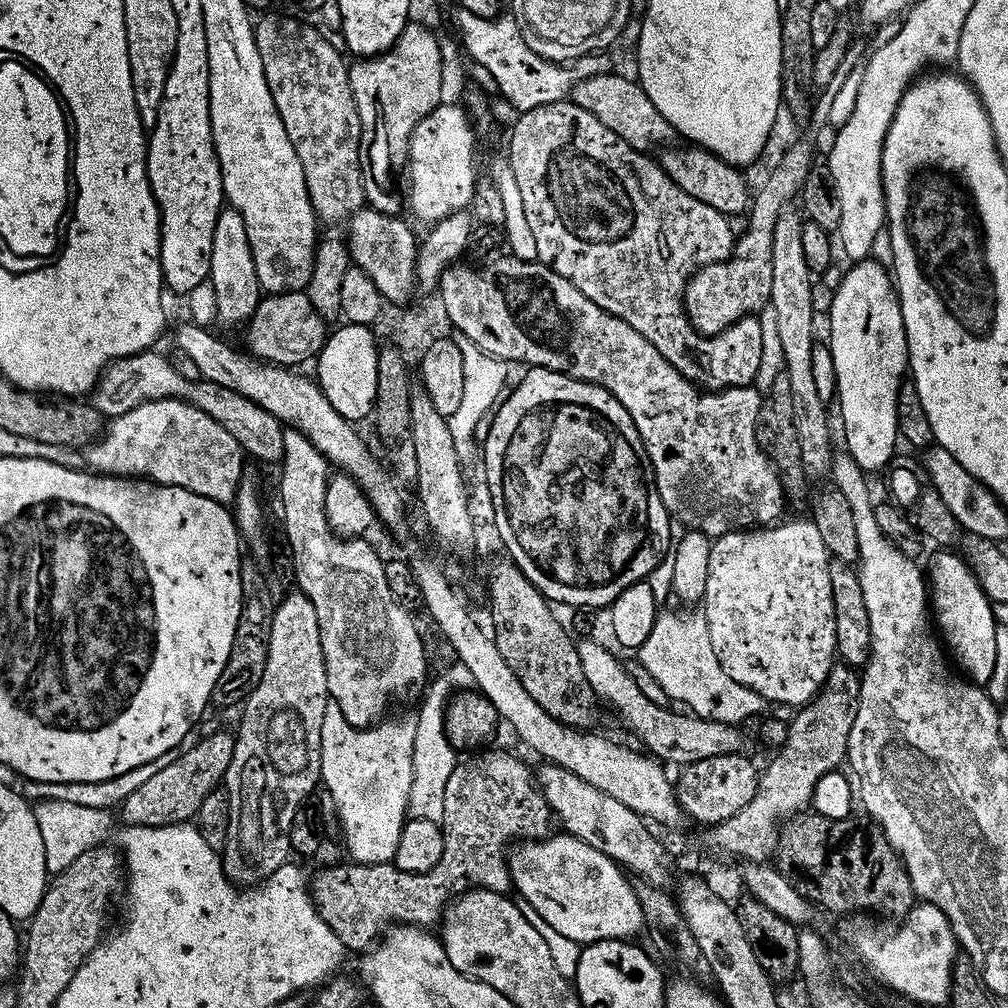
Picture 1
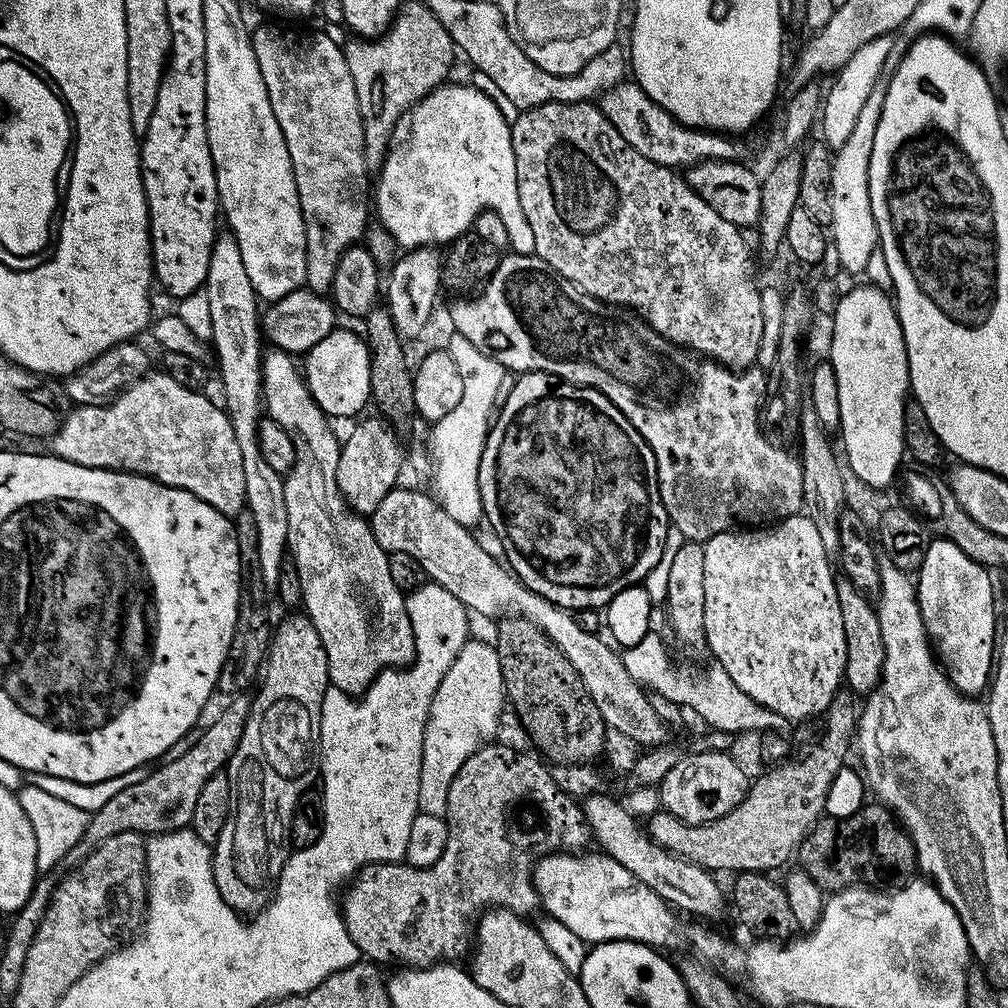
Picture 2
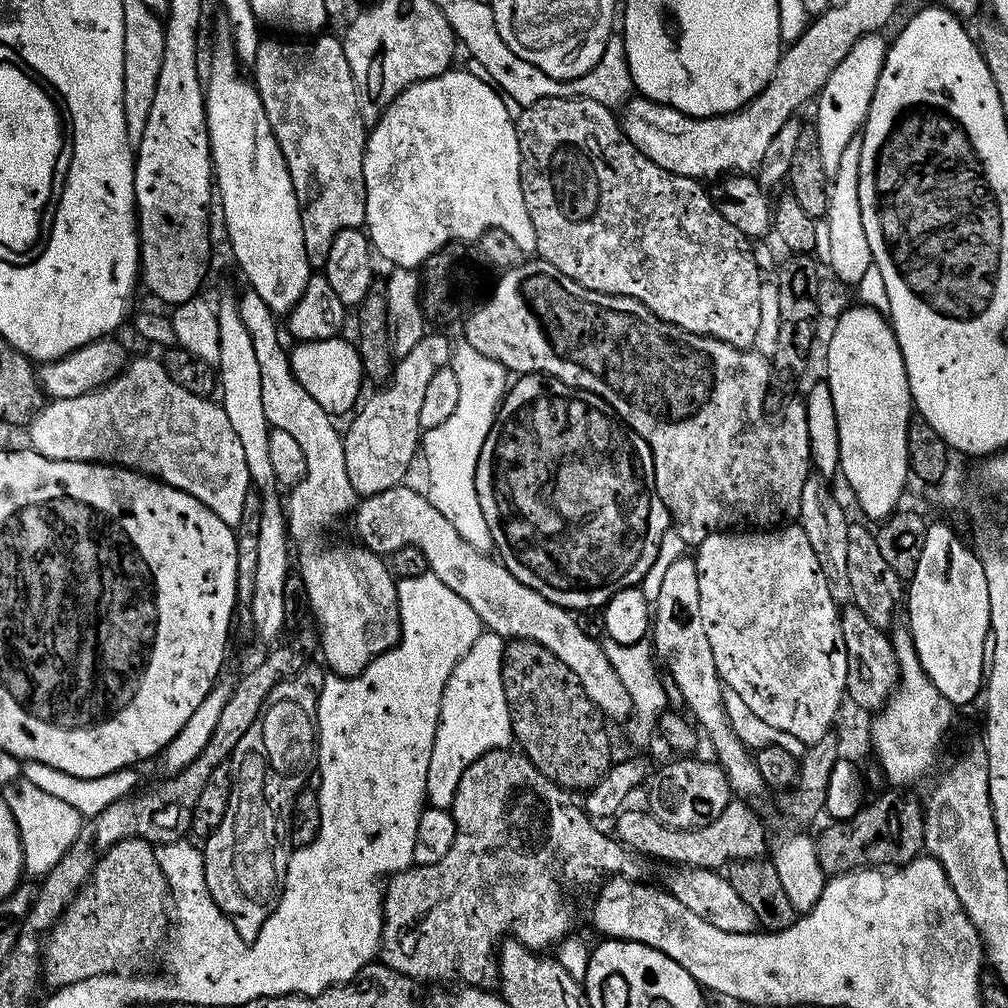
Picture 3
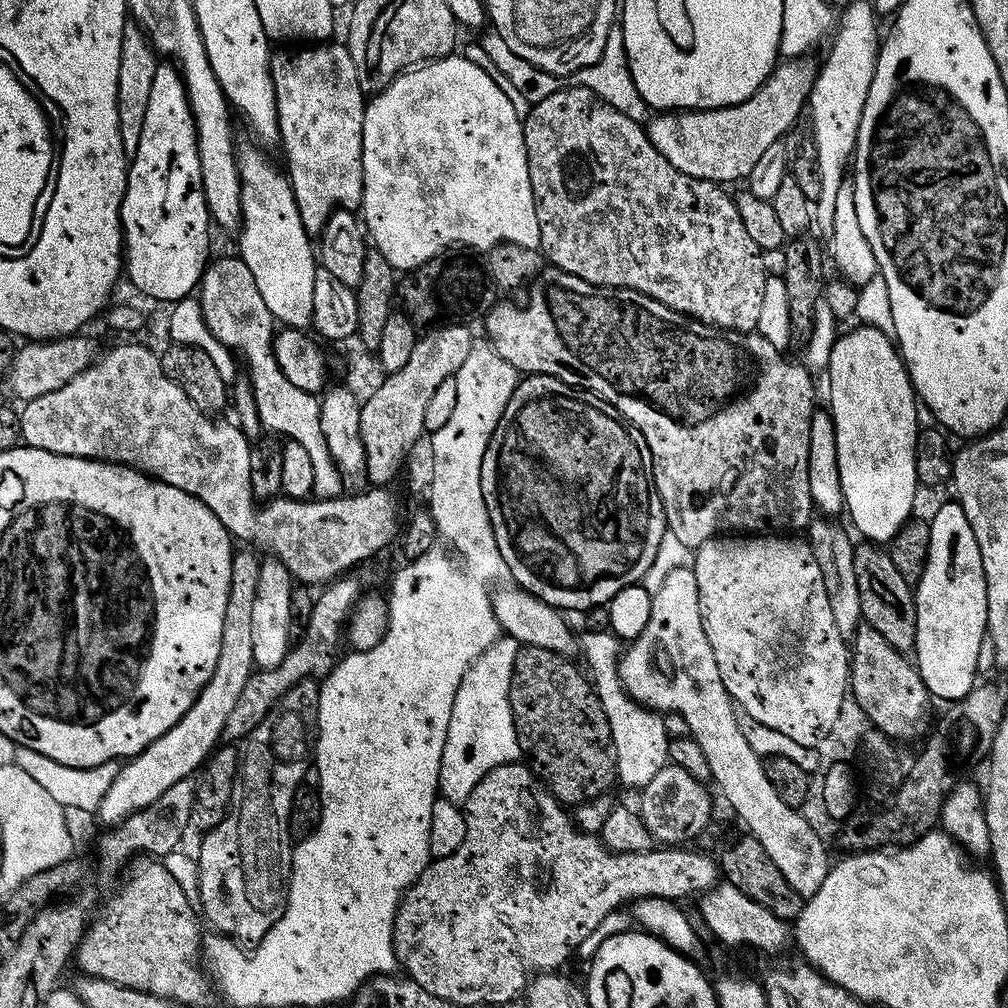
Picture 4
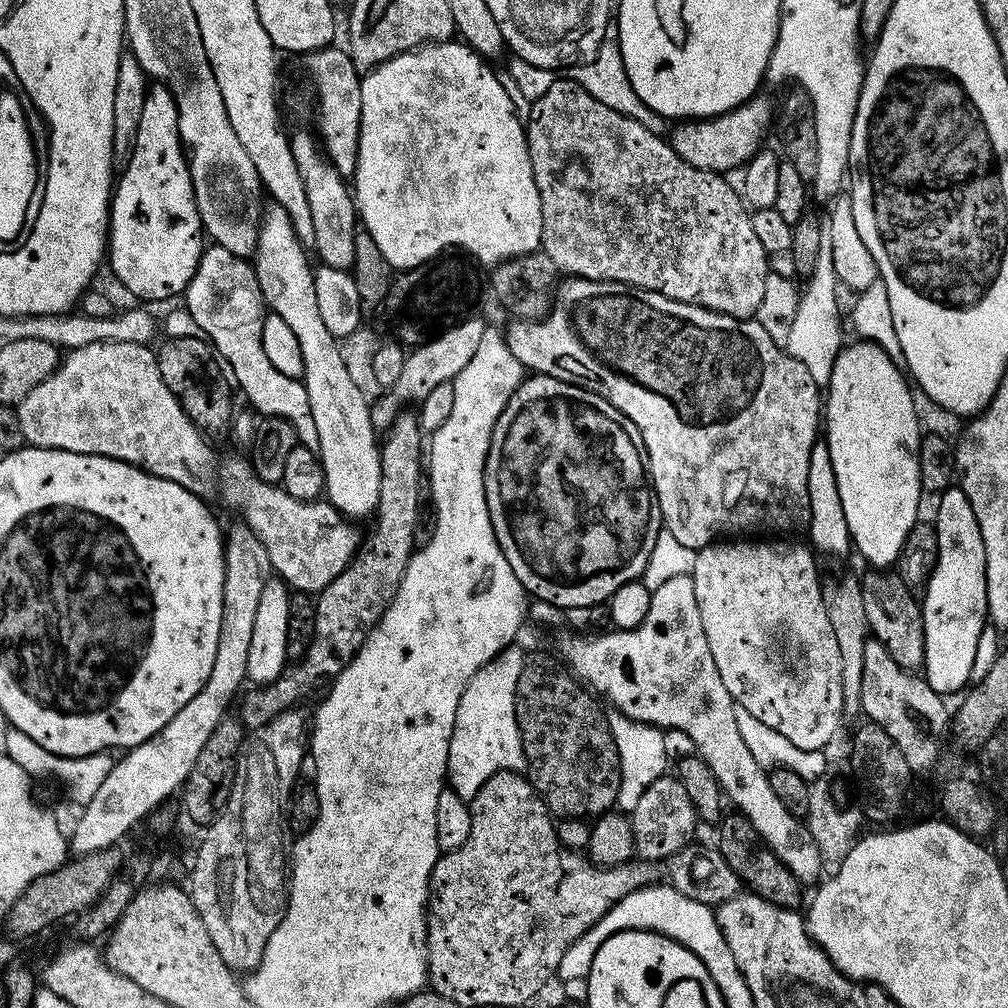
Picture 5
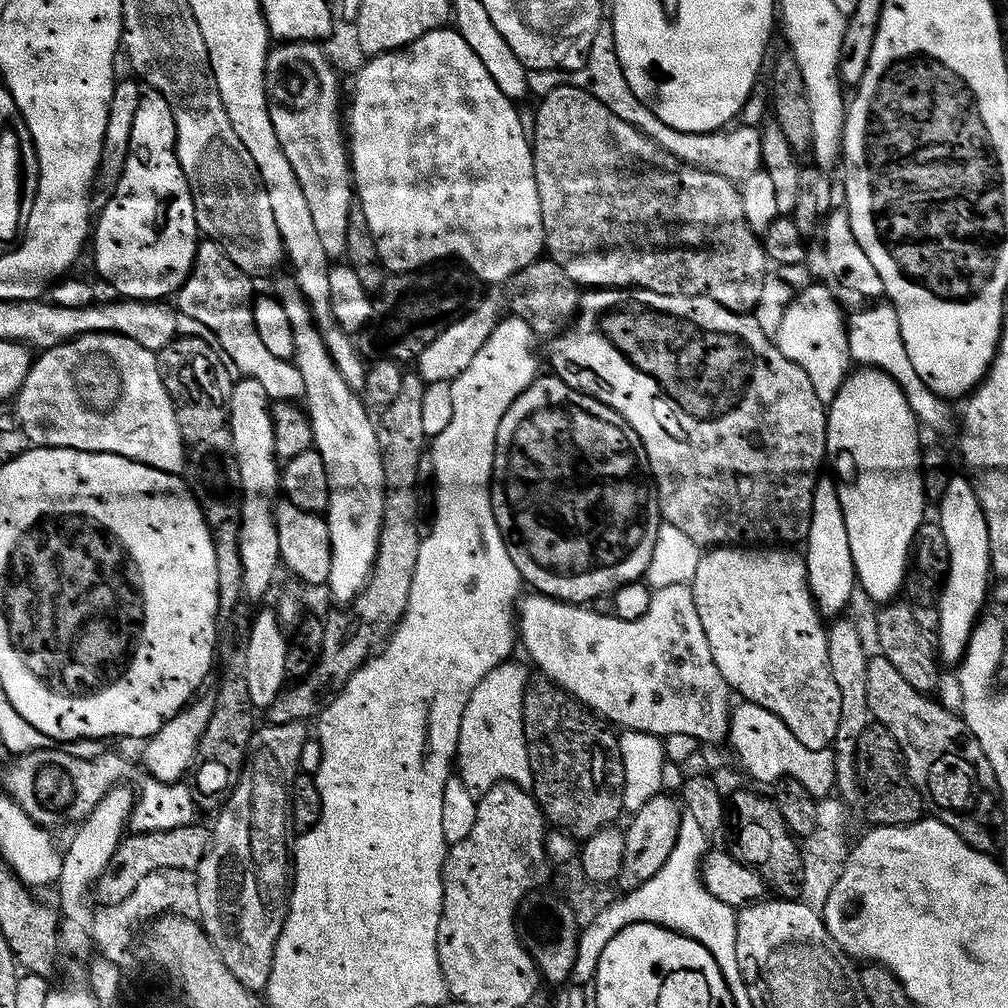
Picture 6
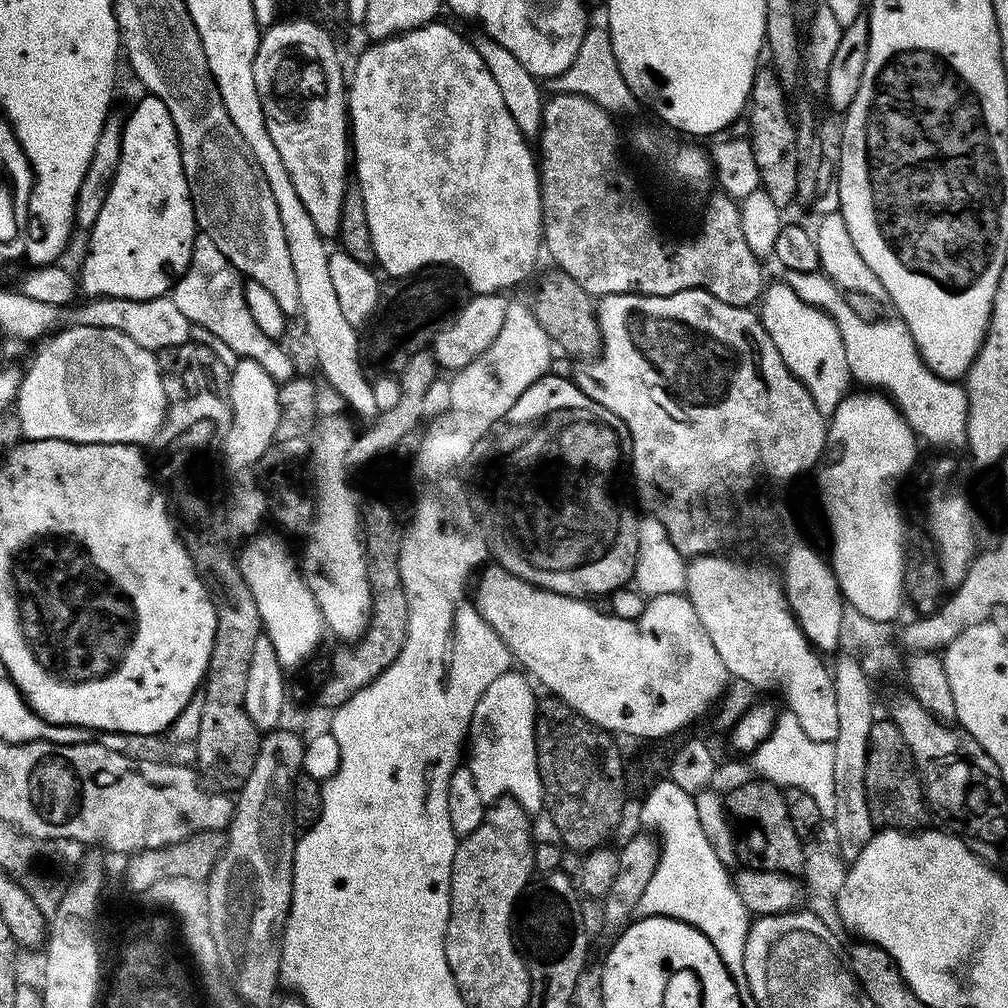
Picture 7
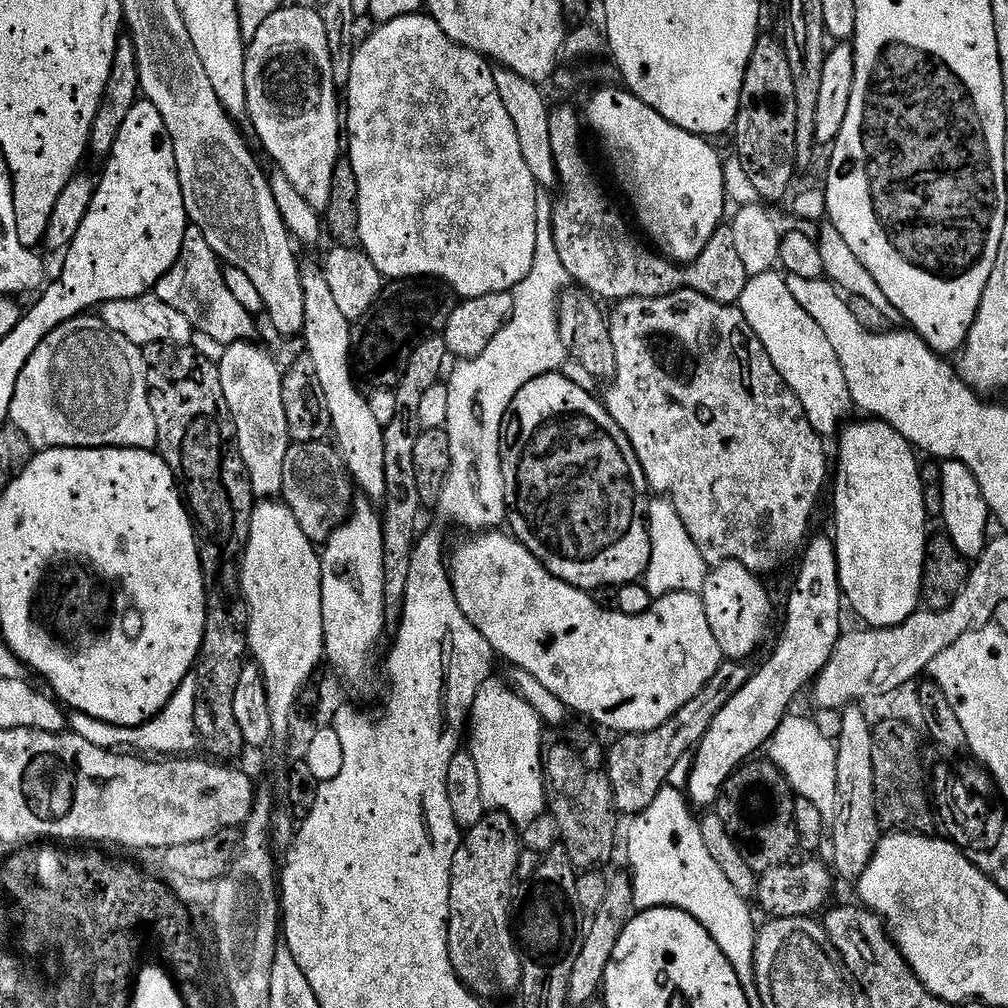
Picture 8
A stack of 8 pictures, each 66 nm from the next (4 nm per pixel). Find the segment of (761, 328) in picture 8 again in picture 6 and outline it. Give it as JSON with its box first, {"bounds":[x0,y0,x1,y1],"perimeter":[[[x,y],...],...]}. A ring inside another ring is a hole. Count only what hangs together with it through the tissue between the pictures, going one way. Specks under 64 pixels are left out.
{"bounds":[775,284,850,406],"perimeter":[[[812,284],[809,288],[802,289],[801,292],[799,289],[793,295],[788,308],[785,310],[785,317],[782,318],[782,326],[778,329],[775,342],[787,360],[802,366],[802,370],[806,370],[811,384],[814,385],[814,394],[818,394],[818,398],[822,403],[826,406],[831,404],[850,371],[846,316],[833,296],[833,289],[829,286],[827,288],[824,284]]]}

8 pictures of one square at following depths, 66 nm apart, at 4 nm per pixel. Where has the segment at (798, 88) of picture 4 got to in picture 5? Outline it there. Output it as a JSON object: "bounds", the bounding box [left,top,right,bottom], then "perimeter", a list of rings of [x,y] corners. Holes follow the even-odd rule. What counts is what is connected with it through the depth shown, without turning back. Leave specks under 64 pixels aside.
{"bounds":[670,94,774,174],"perimeter":[[[757,94],[751,100],[745,100],[739,108],[731,108],[721,116],[711,118],[688,118],[670,132],[672,149],[695,168],[707,172],[728,174],[731,168],[743,169],[744,165],[761,151],[764,135],[768,127],[774,124],[774,104],[763,94]]]}

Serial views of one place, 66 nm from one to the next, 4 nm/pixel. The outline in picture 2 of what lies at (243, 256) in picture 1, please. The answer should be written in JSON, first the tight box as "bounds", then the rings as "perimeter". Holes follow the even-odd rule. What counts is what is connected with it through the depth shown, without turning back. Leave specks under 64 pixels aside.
{"bounds":[202,234,289,591],"perimeter":[[[230,234],[217,235],[210,254],[210,270],[204,279],[202,289],[210,302],[210,330],[212,331],[211,347],[216,347],[216,360],[220,363],[220,380],[224,383],[223,407],[234,426],[234,438],[238,438],[238,450],[242,450],[242,475],[246,477],[246,494],[244,503],[254,514],[258,533],[259,570],[268,591],[275,591],[280,580],[282,560],[286,558],[289,527],[286,519],[286,494],[284,493],[284,476],[266,462],[260,449],[259,426],[262,419],[262,342],[261,309],[256,309],[258,297],[254,286],[250,286],[250,277],[246,274],[246,265],[242,262],[242,250]]]}

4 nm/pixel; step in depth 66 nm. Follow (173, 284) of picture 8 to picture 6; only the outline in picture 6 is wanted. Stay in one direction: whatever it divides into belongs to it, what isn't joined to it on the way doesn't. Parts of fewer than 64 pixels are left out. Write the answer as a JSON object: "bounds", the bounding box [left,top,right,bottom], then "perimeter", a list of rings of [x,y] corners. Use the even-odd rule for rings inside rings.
{"bounds":[175,239,304,401],"perimeter":[[[201,239],[192,263],[192,273],[184,279],[180,291],[175,293],[175,307],[185,316],[198,318],[198,322],[206,326],[209,334],[213,337],[216,335],[215,343],[219,351],[231,363],[232,360],[236,363],[235,371],[241,377],[260,382],[265,387],[269,401],[299,401],[304,394],[302,374],[291,359],[274,357],[266,350],[258,336],[258,330],[255,329],[252,313],[254,291],[252,292],[252,284],[248,280],[251,280],[249,273],[234,266],[234,262],[230,262],[224,251],[215,247],[211,240]]]}

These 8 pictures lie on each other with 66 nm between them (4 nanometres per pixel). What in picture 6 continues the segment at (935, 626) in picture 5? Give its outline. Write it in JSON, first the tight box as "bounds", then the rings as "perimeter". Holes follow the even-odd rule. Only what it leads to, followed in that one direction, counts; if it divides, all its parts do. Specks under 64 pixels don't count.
{"bounds":[934,475,990,665],"perimeter":[[[953,475],[949,477],[946,490],[938,501],[940,508],[940,524],[942,535],[946,537],[946,550],[948,551],[948,573],[944,576],[944,586],[939,589],[940,601],[936,604],[936,632],[934,631],[934,643],[938,649],[938,656],[945,665],[959,665],[964,659],[964,651],[968,645],[968,639],[976,626],[976,621],[981,619],[984,608],[984,595],[989,595],[988,576],[990,577],[990,565],[988,562],[988,527],[986,518],[982,514],[981,504],[978,502],[976,491],[971,481],[965,475]]]}

